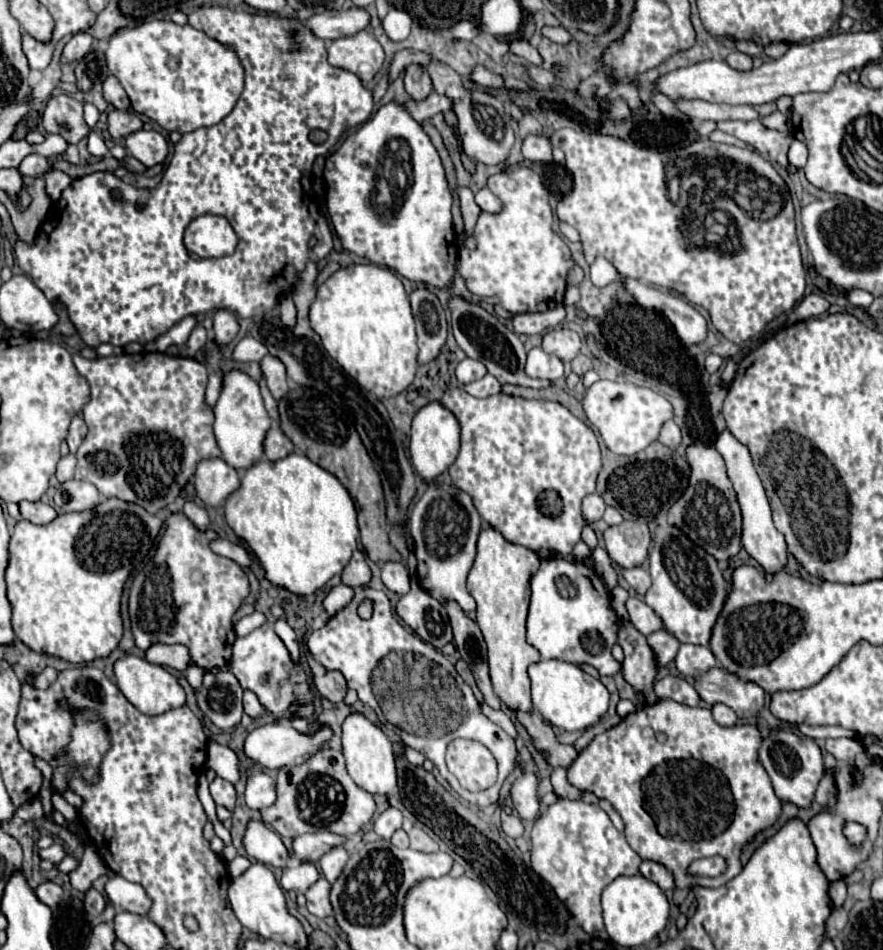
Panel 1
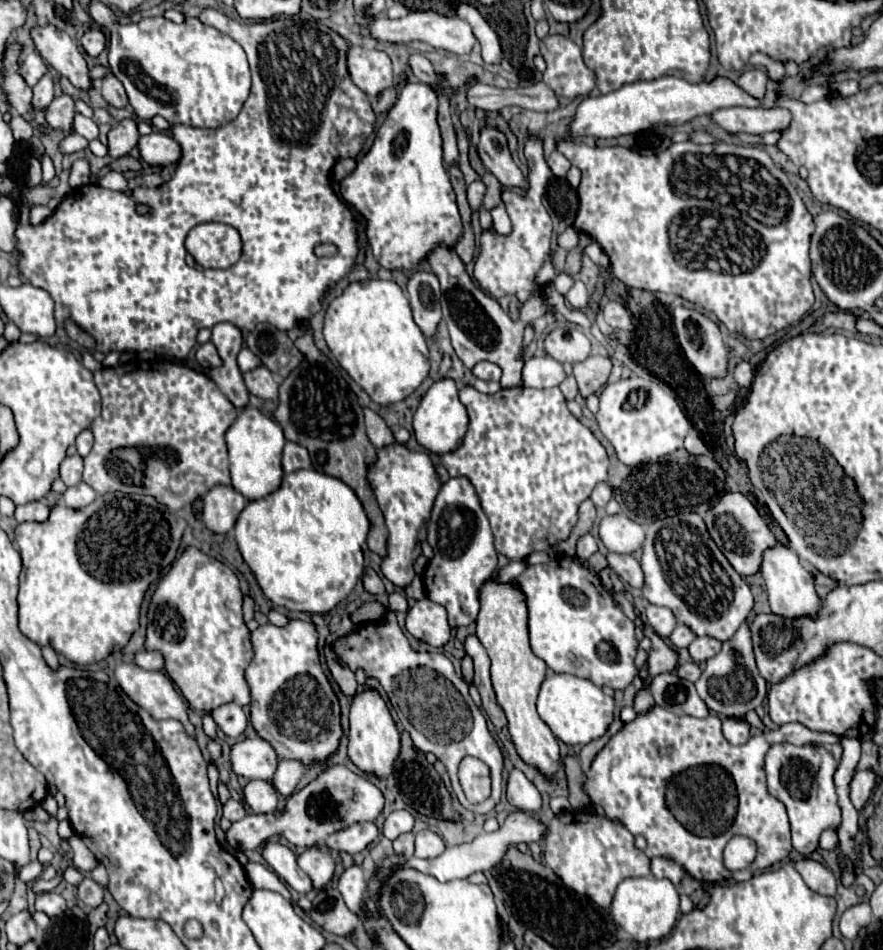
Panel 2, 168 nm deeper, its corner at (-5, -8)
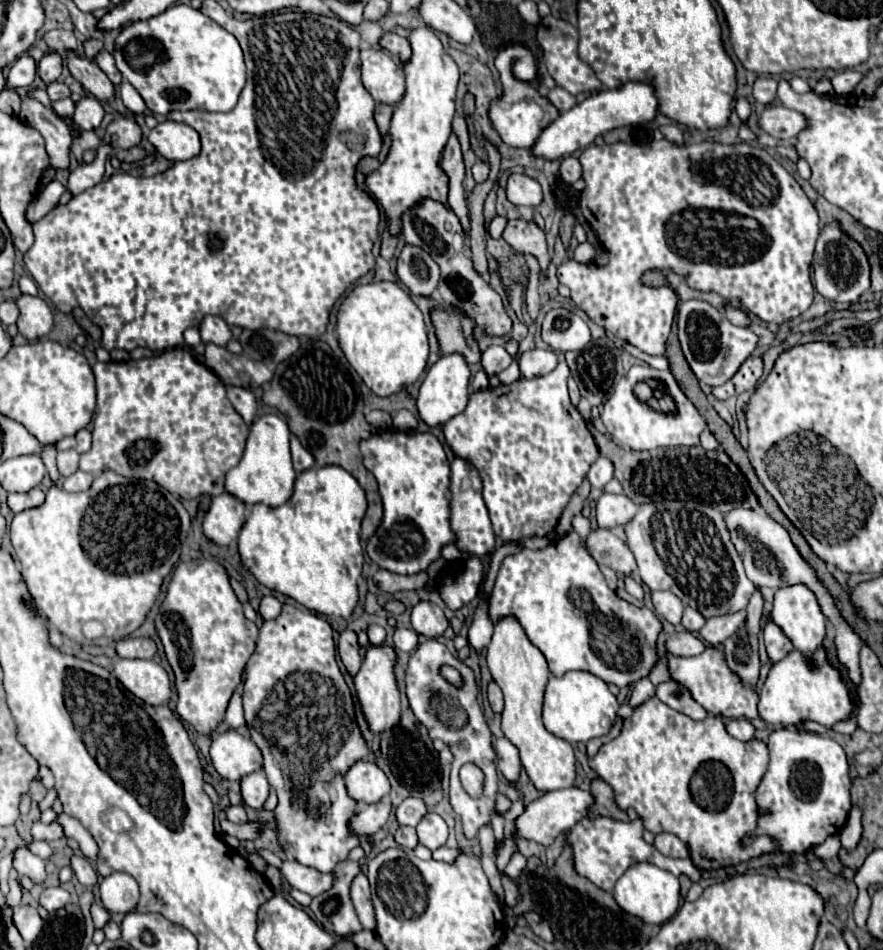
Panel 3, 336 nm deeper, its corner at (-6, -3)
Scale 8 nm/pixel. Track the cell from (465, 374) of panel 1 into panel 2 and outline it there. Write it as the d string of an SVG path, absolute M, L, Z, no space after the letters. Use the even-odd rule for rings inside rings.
M487 361L477 363L475 369L473 369L473 373L475 373L475 377L485 379L485 381L489 381L489 379L499 381L499 379L501 379L501 367L495 365L495 363L487 363Z

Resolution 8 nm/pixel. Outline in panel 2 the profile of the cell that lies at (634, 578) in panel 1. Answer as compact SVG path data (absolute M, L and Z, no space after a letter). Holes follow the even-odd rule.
M607 553L607 563L611 567L611 571L615 571L623 583L627 583L629 587L643 587L643 571L639 561L633 555L617 555L617 553Z

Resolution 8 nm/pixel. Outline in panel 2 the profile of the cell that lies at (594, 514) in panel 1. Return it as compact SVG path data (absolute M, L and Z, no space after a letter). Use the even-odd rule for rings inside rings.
M603 481L603 483L597 483L595 485L595 491L591 493L591 501L597 505L597 507L605 507L607 501L611 499L611 487Z

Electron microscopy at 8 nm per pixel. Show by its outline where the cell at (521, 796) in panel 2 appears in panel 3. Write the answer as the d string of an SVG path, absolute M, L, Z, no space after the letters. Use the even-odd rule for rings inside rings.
M498 738L494 742L494 750L498 756L498 770L504 774L504 778L514 784L520 780L520 772L522 772L522 762L518 758L518 750L506 740L506 738Z

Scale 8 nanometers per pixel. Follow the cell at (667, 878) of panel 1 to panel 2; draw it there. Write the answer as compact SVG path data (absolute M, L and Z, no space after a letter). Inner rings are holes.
M651 859L651 869L655 877L667 877L673 885L679 885L679 881L683 879L685 871L683 867L679 867L679 863L675 863L673 859Z

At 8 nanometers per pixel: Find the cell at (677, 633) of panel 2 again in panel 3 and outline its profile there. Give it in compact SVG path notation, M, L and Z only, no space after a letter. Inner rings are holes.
M686 608L684 610L684 616L682 616L682 626L688 630L688 632L692 632L692 634L696 634L702 626L704 626L704 616L702 614L696 614L696 610L692 610L692 608Z

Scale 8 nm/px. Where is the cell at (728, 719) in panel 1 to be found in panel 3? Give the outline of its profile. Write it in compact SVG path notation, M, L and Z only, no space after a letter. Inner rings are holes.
M746 718L728 720L726 722L726 730L728 730L730 736L734 736L736 740L742 740L742 742L748 742L748 740L754 738L754 726Z

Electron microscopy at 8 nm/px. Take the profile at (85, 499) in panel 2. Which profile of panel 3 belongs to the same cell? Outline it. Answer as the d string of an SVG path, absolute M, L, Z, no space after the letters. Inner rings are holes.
M78 470L70 478L64 480L64 490L66 492L84 492L92 486L92 482L94 482L92 474L84 474L82 470Z

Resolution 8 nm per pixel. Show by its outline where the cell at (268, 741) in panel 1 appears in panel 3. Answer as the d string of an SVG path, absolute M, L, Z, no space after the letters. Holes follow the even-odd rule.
M236 730L214 736L210 756L216 772L226 780L240 780L242 776L262 770L264 766L260 748L250 738L240 736Z

